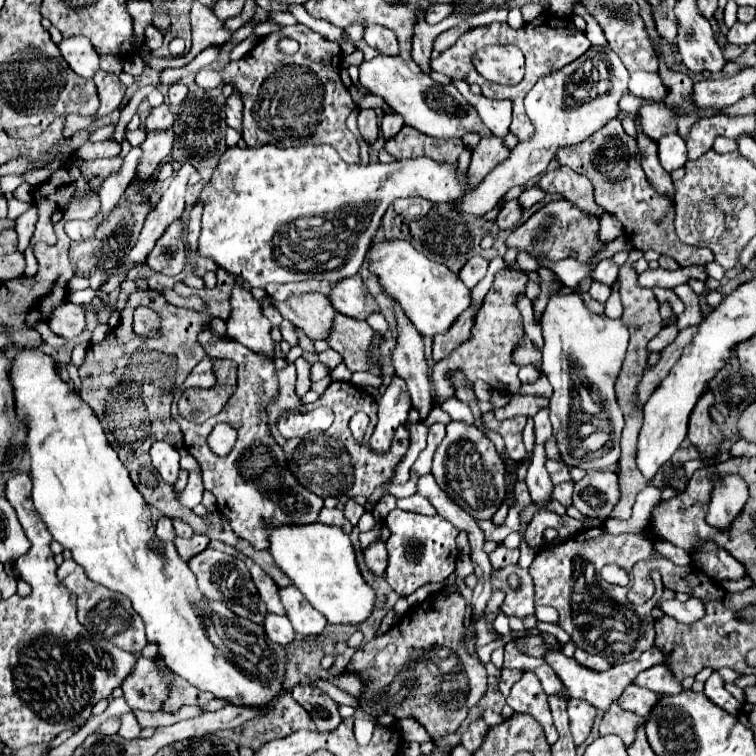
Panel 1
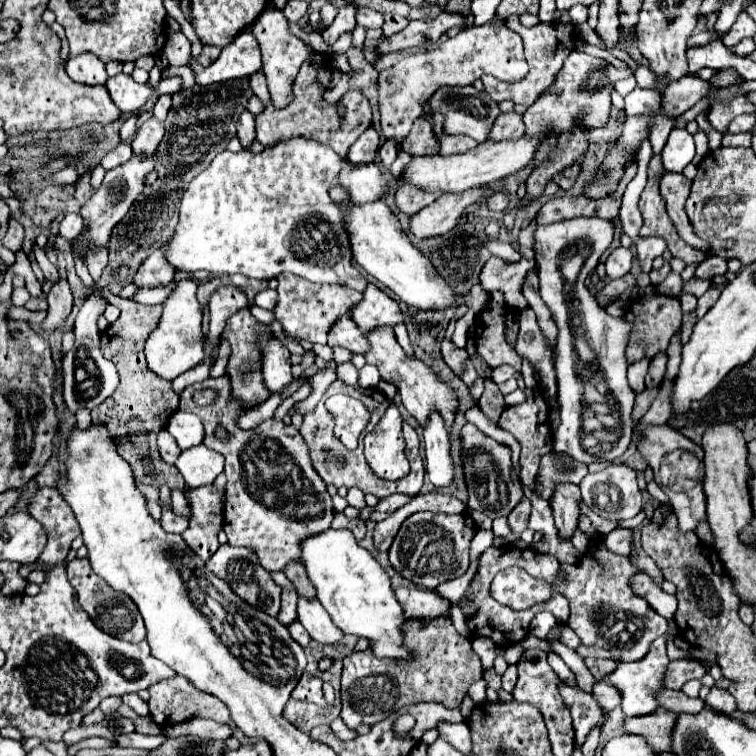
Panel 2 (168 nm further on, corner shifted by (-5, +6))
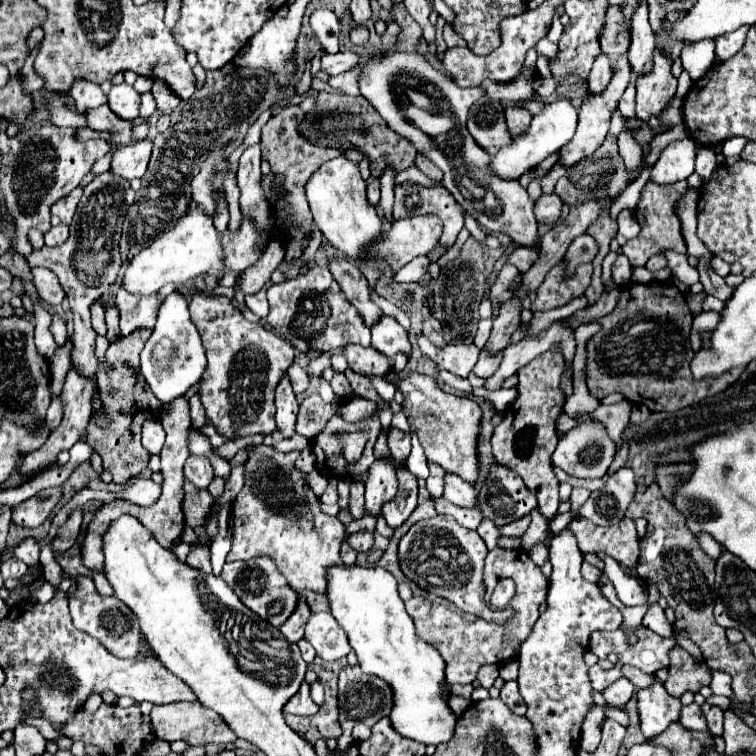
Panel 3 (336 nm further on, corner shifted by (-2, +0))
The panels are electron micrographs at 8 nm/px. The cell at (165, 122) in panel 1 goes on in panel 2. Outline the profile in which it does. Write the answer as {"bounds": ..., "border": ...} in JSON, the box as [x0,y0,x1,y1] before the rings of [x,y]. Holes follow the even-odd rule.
{"bounds":[131,116,165,158],"border":[[[151,116],[151,118],[139,128],[137,136],[135,136],[133,142],[131,142],[133,154],[135,154],[135,156],[143,156],[143,158],[151,156],[151,154],[157,150],[157,146],[159,146],[159,142],[161,142],[163,136],[165,136],[163,124],[157,122],[157,120]]]}

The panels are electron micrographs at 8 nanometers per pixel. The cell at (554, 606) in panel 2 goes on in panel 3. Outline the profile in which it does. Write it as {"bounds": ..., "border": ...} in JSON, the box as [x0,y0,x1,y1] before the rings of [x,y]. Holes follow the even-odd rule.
{"bounds":[406,550,548,684],"border":[[[490,550],[484,564],[485,598],[493,592],[498,578],[512,578],[516,582],[516,594],[512,599],[514,616],[504,624],[486,622],[480,616],[464,614],[452,603],[440,600],[440,596],[434,594],[412,598],[406,602],[406,610],[414,618],[418,638],[428,640],[428,644],[434,644],[434,648],[438,648],[438,652],[446,660],[446,680],[450,684],[470,684],[476,678],[476,672],[482,664],[500,664],[500,660],[516,656],[522,640],[532,632],[532,626],[539,618],[540,604],[546,600],[548,592],[548,578],[530,560],[526,550]],[[472,618],[480,620],[476,620],[472,626]]]}

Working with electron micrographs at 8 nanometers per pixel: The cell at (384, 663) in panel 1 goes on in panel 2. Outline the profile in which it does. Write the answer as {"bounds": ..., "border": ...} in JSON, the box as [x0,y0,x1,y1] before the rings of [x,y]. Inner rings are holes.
{"bounds":[341,618,483,730],"border":[[[437,618],[429,626],[421,626],[419,620],[407,620],[405,646],[415,652],[413,662],[395,662],[373,658],[371,650],[353,652],[345,658],[341,678],[341,720],[347,728],[355,730],[359,724],[373,724],[385,720],[389,714],[413,702],[437,700],[443,706],[459,708],[467,688],[483,678],[481,662],[473,652],[469,640],[465,640],[447,618]]]}

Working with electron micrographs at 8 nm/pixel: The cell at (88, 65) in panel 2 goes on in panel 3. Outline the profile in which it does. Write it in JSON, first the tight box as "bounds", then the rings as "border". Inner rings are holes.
{"bounds":[70,80,106,112],"border":[[[74,80],[70,94],[80,112],[86,112],[90,108],[98,108],[100,104],[106,104],[106,96],[104,96],[100,84],[94,84],[90,80]]]}

